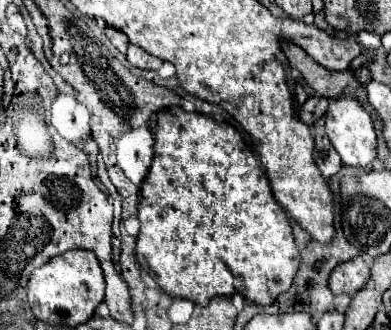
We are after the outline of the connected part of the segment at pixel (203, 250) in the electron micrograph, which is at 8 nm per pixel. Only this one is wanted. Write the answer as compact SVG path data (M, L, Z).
M172 106L172 108L162 108L154 114L152 118L152 134L154 134L154 160L150 166L150 172L140 188L142 192L142 204L138 206L138 220L140 220L140 234L136 238L136 260L138 264L156 280L156 284L170 296L174 298L186 298L192 300L194 304L206 306L210 302L210 298L214 296L232 296L232 294L242 294L246 300L254 302L254 304L262 304L268 306L276 300L278 294L290 290L292 278L298 272L298 264L300 264L300 250L294 242L292 236L292 226L288 222L288 214L284 212L284 208L274 200L266 172L260 168L258 156L250 150L250 146L242 140L240 132L232 126L232 124L218 124L212 118L200 114L200 112L186 112L180 106Z

